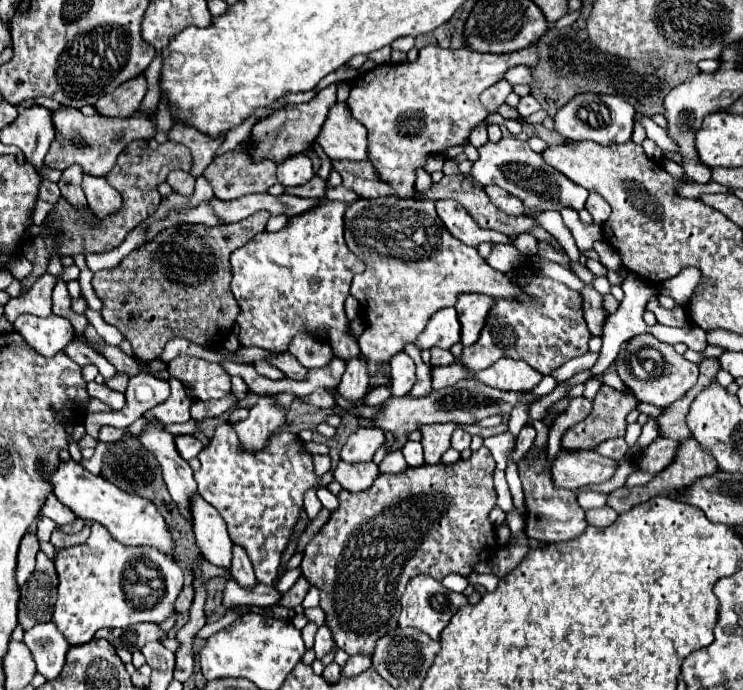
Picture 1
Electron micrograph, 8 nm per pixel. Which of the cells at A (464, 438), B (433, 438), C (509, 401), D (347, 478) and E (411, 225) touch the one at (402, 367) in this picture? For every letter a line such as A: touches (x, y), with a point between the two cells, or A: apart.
A: apart
B: apart
C: touches (399, 396)
D: apart
E: touches (393, 355)

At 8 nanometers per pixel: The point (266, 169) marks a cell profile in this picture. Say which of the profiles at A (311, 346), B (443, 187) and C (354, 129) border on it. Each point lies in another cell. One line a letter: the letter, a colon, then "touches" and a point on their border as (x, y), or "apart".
A: apart
B: apart
C: apart

